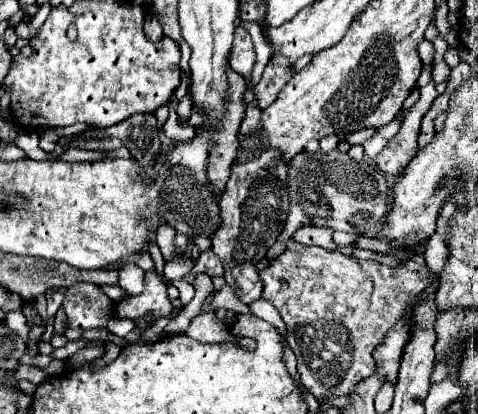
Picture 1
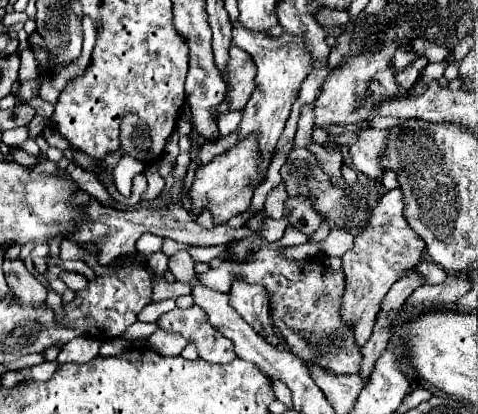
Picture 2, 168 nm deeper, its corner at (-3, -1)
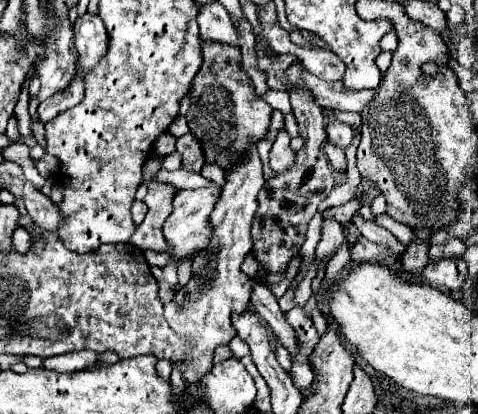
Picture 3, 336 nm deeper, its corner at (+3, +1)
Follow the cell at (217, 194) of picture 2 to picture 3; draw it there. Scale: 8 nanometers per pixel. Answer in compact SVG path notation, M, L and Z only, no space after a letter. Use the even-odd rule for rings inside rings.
M212 181L210 187L204 187L204 189L180 189L176 191L174 195L174 211L170 213L170 217L164 221L164 235L166 235L166 241L168 241L168 253L180 261L182 257L190 257L190 253L194 249L200 249L204 245L210 243L210 237L212 237L212 223L210 223L210 215L214 211L214 205L218 201L222 193L222 187L218 183Z

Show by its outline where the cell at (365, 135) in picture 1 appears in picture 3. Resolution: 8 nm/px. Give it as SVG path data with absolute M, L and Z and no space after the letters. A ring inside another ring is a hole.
M270 89L270 93L266 93L262 99L264 99L272 109L282 111L284 115L293 113L293 109L290 107L290 101L288 101L288 93L286 93L286 91L272 91L272 89Z

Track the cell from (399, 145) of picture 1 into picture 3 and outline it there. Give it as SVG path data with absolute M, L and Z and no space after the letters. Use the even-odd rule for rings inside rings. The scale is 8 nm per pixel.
M328 121L326 133L328 133L330 143L340 147L340 149L346 149L352 143L352 139L356 137L356 129L352 129L350 125L344 125L340 121Z

